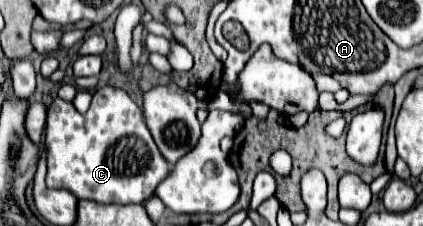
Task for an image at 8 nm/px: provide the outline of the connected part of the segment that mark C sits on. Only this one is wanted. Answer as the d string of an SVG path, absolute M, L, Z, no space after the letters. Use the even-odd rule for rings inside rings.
M101 87L93 93L91 107L87 113L79 113L73 103L59 97L47 109L45 125L45 151L47 151L47 187L67 189L77 199L91 199L97 203L143 203L147 201L155 187L169 175L169 163L159 153L153 137L143 121L141 109L133 99L117 87Z

